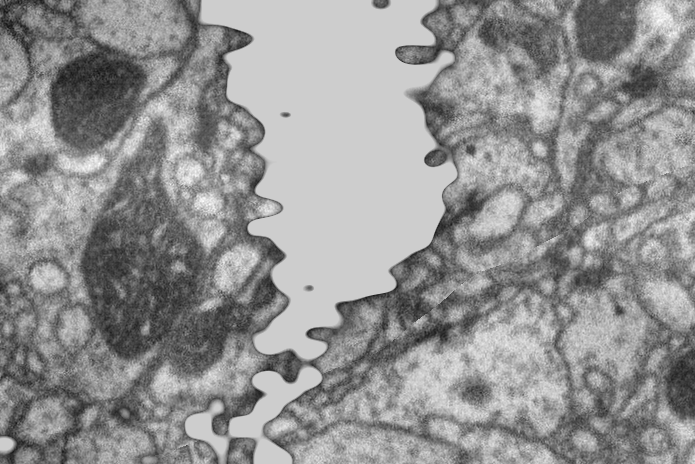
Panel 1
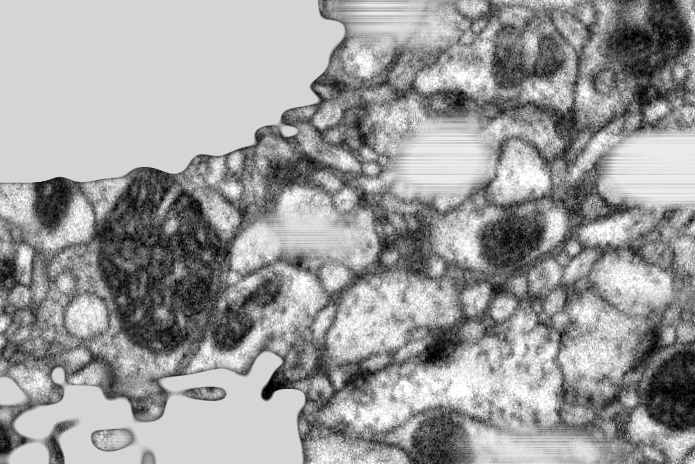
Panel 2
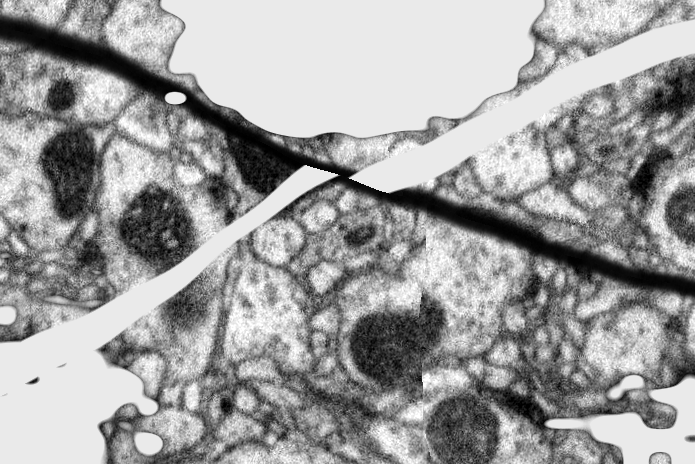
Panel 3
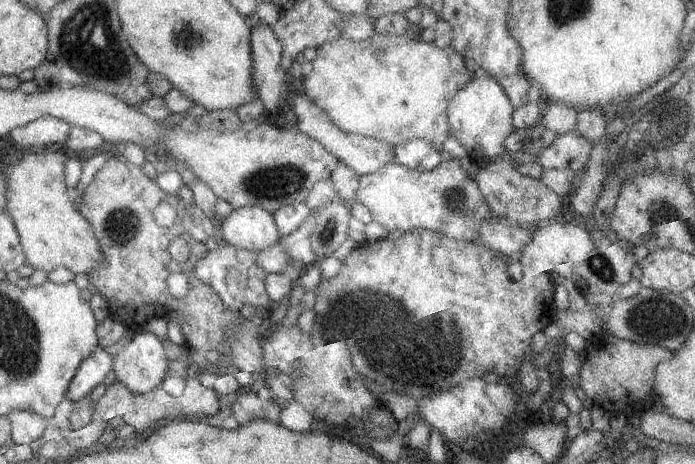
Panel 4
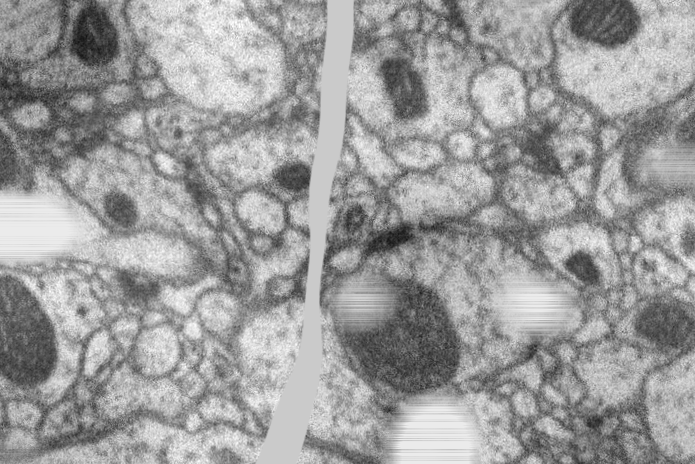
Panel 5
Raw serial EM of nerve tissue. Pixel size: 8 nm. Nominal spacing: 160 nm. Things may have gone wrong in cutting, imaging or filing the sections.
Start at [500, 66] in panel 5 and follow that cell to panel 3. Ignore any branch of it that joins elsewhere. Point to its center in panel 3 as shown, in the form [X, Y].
[508, 155]

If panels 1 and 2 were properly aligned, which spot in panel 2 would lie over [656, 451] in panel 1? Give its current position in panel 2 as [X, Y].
[643, 457]

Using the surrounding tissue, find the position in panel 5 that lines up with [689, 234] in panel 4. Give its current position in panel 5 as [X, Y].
[684, 242]

